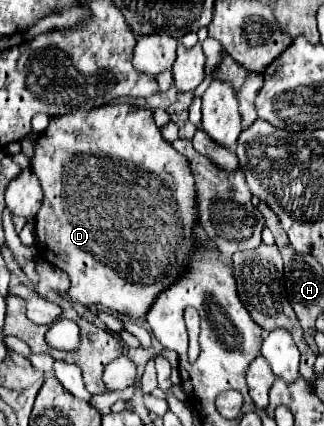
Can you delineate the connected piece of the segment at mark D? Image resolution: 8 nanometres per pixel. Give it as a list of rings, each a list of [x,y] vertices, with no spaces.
[[[119,103],[119,105],[103,105],[99,109],[91,111],[73,111],[67,115],[55,117],[49,127],[45,129],[43,135],[39,135],[37,145],[35,145],[35,157],[31,161],[31,169],[41,181],[45,199],[43,205],[35,217],[35,233],[37,233],[37,251],[39,255],[49,261],[51,265],[59,267],[65,271],[71,279],[69,287],[69,297],[73,303],[79,305],[103,305],[109,307],[111,311],[117,311],[119,315],[129,315],[129,317],[145,317],[155,303],[155,299],[169,289],[177,279],[185,275],[189,269],[191,257],[197,249],[195,243],[195,227],[199,225],[199,211],[197,211],[197,187],[195,187],[195,177],[189,165],[189,159],[177,153],[171,143],[167,143],[161,135],[161,129],[153,121],[153,111],[151,109],[137,109],[135,105],[129,103]]]

